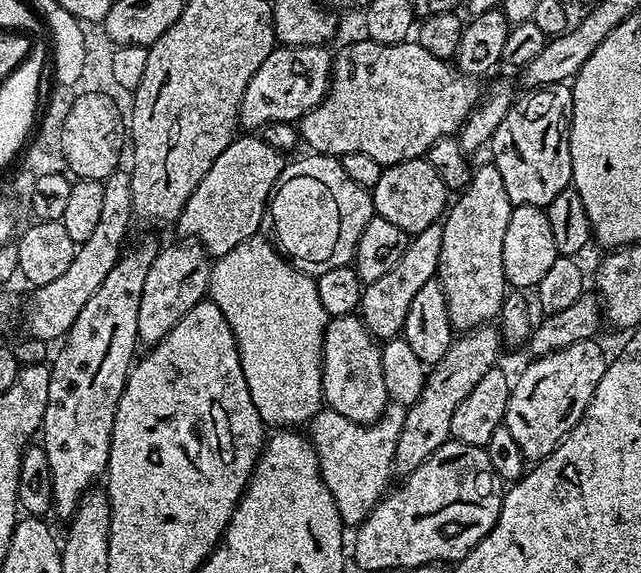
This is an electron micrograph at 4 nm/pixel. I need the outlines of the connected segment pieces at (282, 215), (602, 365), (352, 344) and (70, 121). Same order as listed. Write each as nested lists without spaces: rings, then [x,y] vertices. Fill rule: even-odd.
[[[317,153],[307,155],[300,160],[293,159],[280,172],[269,200],[269,211],[264,213],[261,229],[267,232],[274,228],[279,249],[291,260],[294,267],[305,274],[319,276],[353,261],[359,238],[376,213],[369,189],[360,186],[350,176],[339,157]]]
[[[595,339],[583,340],[582,342],[574,342],[573,345],[568,345],[562,350],[537,355],[537,360],[533,364],[526,365],[524,373],[520,377],[515,377],[514,383],[511,385],[509,402],[502,424],[506,430],[510,430],[511,437],[520,448],[523,450],[556,448],[582,418],[583,412],[594,397],[595,390],[598,389],[598,382],[602,382],[602,374],[606,374],[610,363],[609,357],[604,357],[603,346],[596,343]]]
[[[337,315],[326,328],[324,350],[322,352],[323,401],[329,408],[357,419],[366,409],[376,414],[380,406],[387,405],[386,382],[383,381],[381,347],[377,341],[364,339],[361,343],[355,338],[355,327],[359,327],[355,315]]]
[[[85,91],[79,95],[65,111],[66,130],[58,135],[58,142],[62,144],[60,154],[65,167],[74,174],[75,179],[102,182],[119,167],[124,120],[117,115],[109,95]]]

